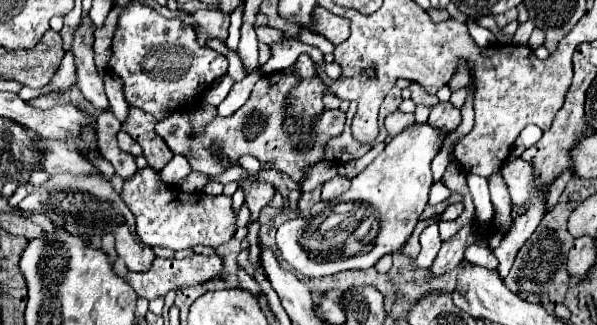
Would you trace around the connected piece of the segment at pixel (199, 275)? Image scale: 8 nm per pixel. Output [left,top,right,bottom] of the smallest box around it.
[124,254,222,300]

